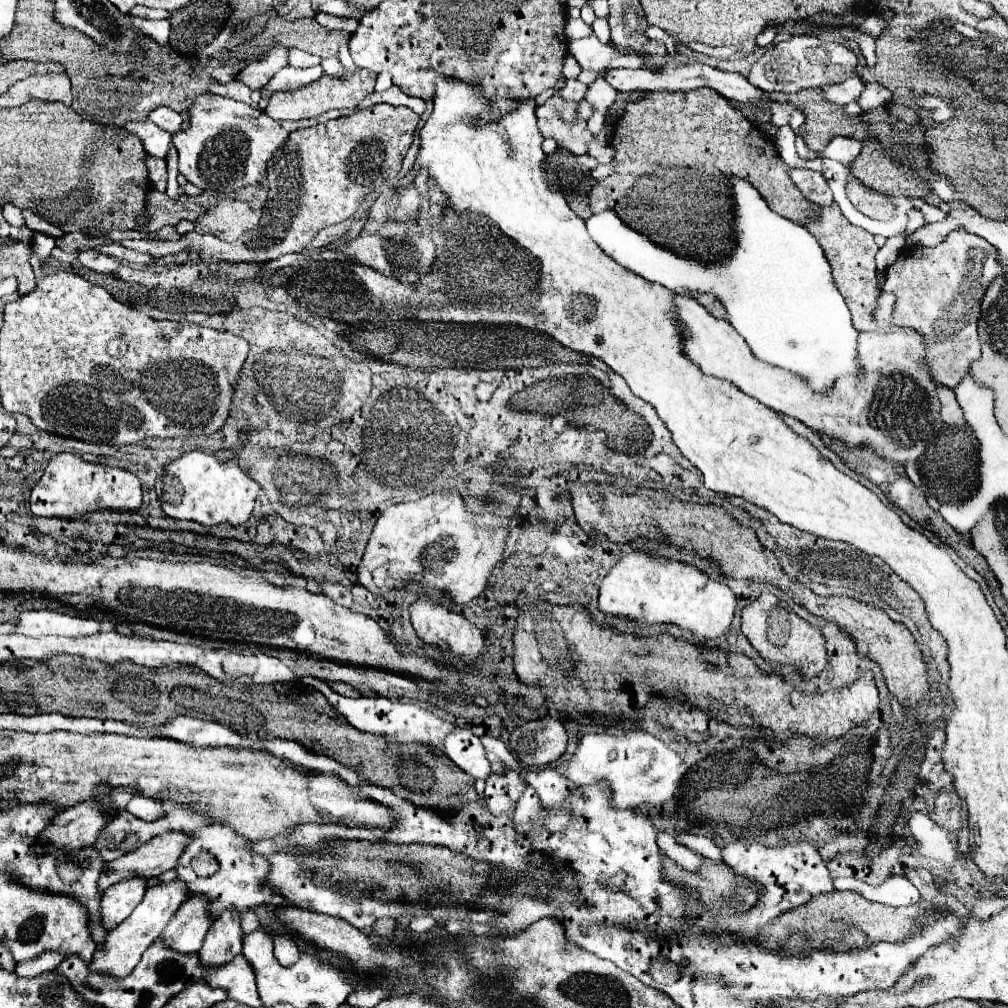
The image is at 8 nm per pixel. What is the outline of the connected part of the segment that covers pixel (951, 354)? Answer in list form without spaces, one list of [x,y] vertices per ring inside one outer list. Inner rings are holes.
[[[955,228],[935,248],[903,250],[893,266],[887,268],[885,292],[895,294],[895,310],[891,316],[893,326],[915,326],[915,302],[919,304],[919,326],[927,338],[929,366],[937,382],[955,388],[961,378],[969,374],[973,360],[981,356],[977,320],[981,316],[981,300],[989,284],[1003,272],[997,248],[963,228]],[[953,278],[953,286],[951,280]],[[955,288],[955,292],[953,292]],[[927,304],[927,306],[925,306]]]

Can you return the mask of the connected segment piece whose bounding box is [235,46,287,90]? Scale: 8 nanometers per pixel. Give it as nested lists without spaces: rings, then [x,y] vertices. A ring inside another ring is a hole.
[[[277,46],[275,50],[271,50],[269,54],[265,54],[265,58],[249,64],[245,70],[241,70],[235,80],[241,84],[247,84],[251,90],[263,88],[271,76],[275,76],[281,68],[287,66],[287,48]]]

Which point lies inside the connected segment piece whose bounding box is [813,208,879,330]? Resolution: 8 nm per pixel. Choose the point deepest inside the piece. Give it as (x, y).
(851, 250)

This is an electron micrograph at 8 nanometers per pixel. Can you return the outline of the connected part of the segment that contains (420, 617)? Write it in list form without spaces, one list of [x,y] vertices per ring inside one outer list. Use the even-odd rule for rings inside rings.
[[[423,596],[423,598],[417,598],[411,606],[409,606],[409,614],[411,614],[411,624],[417,632],[417,636],[423,640],[423,642],[429,642],[429,644],[435,644],[439,646],[441,650],[447,650],[447,652],[453,652],[455,656],[459,656],[463,662],[471,662],[475,660],[481,650],[483,650],[483,634],[477,626],[473,626],[463,614],[457,614],[453,610],[447,610],[445,606],[433,602],[429,596]]]

